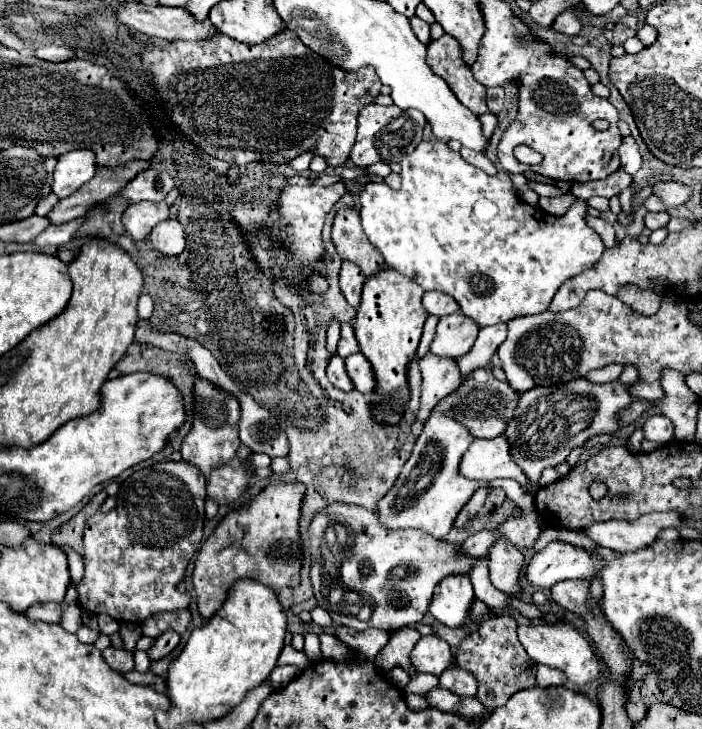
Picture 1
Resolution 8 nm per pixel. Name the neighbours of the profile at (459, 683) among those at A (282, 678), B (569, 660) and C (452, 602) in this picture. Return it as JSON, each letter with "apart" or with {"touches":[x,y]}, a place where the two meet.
{"A":"apart","B":"apart","C":"apart"}

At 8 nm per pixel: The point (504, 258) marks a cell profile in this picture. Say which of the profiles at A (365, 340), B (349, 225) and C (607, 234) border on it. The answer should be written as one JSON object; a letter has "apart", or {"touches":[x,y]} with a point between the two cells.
{"A":{"touches":[407,277]},"B":{"touches":[368,239]},"C":{"touches":[595,231]}}

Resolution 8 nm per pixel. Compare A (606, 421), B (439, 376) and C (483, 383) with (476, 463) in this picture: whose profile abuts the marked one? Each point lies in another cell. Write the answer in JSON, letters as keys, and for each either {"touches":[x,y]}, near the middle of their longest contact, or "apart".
{"A":{"touches":[516,463]},"B":"apart","C":{"touches":[489,438]}}

